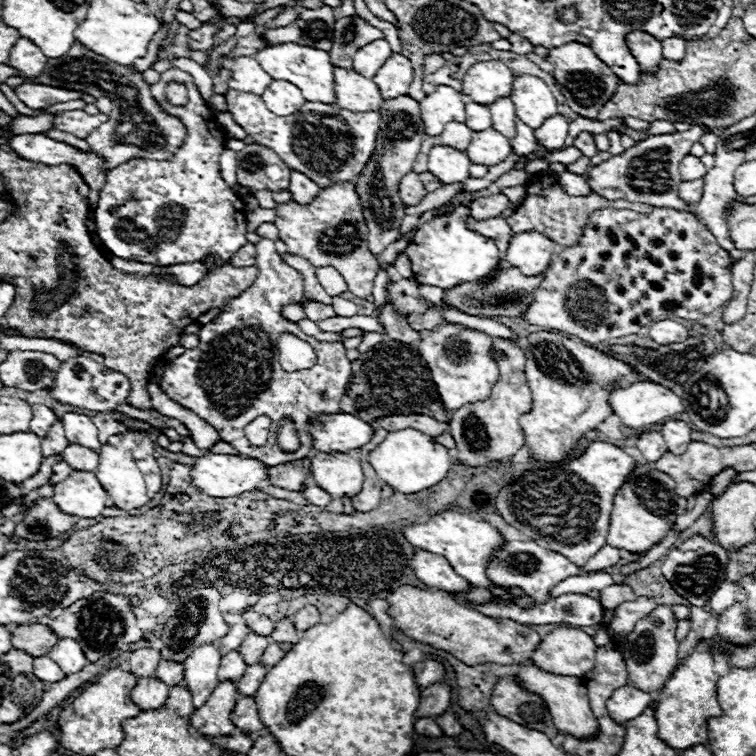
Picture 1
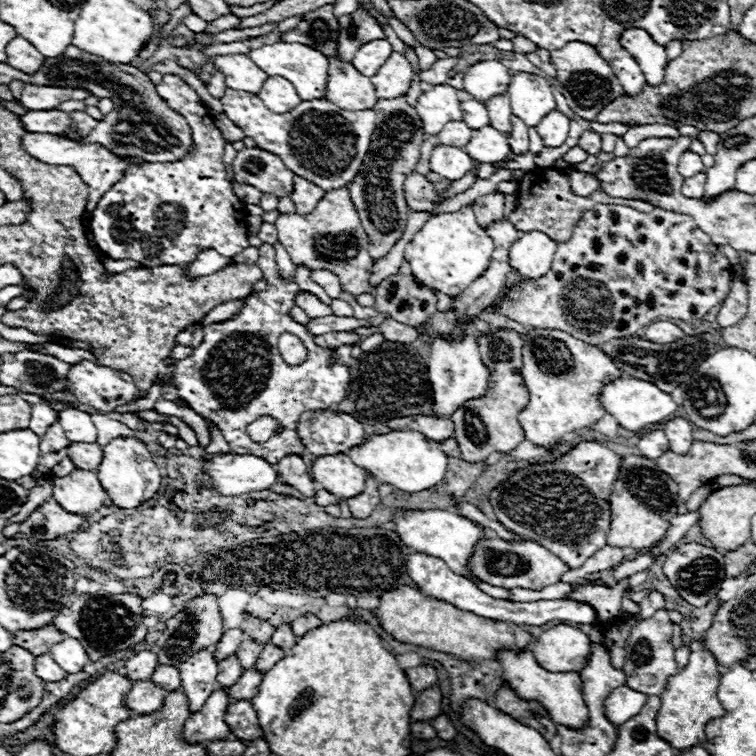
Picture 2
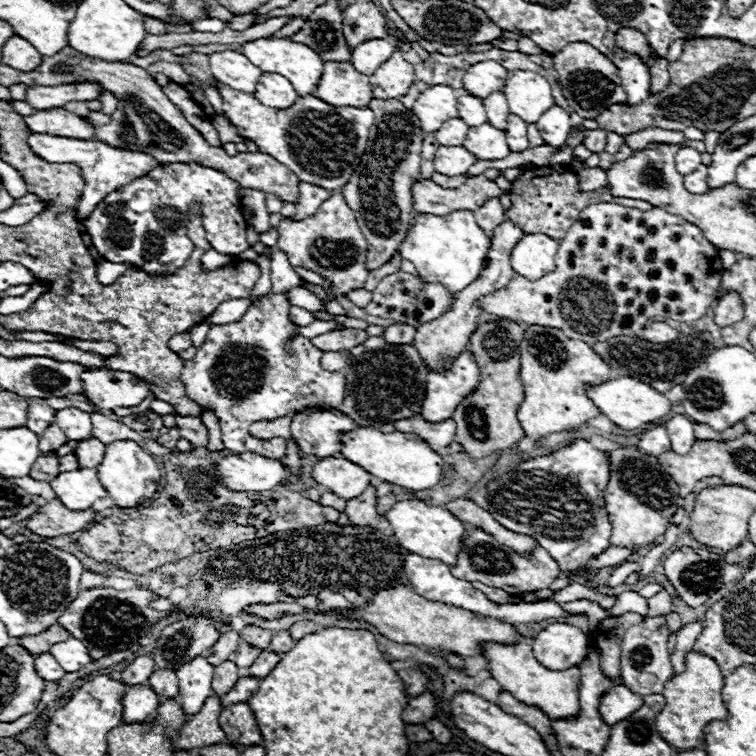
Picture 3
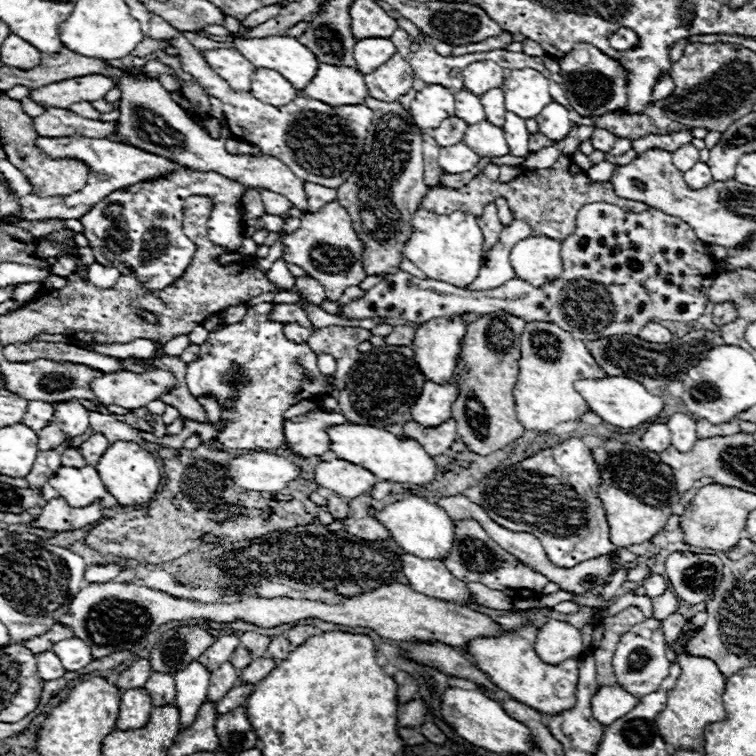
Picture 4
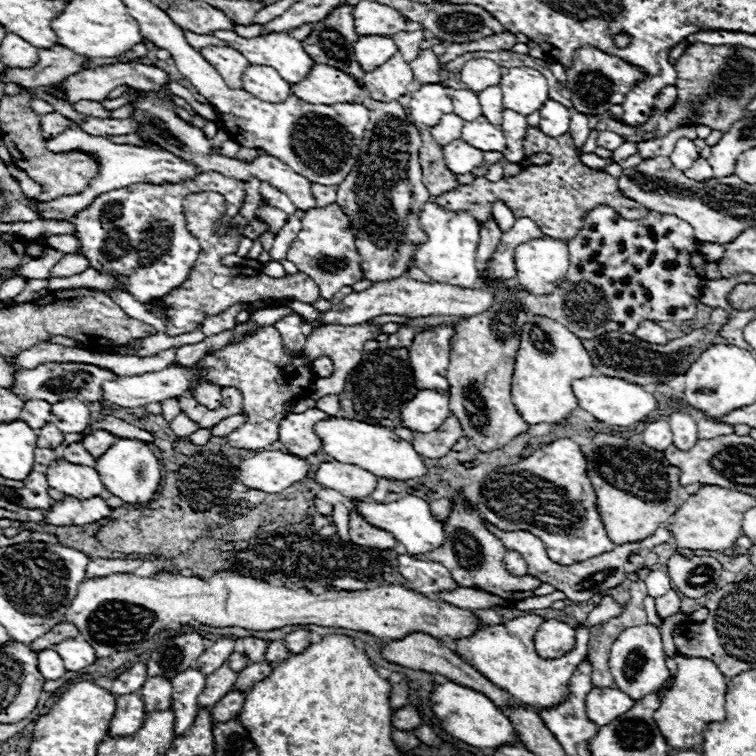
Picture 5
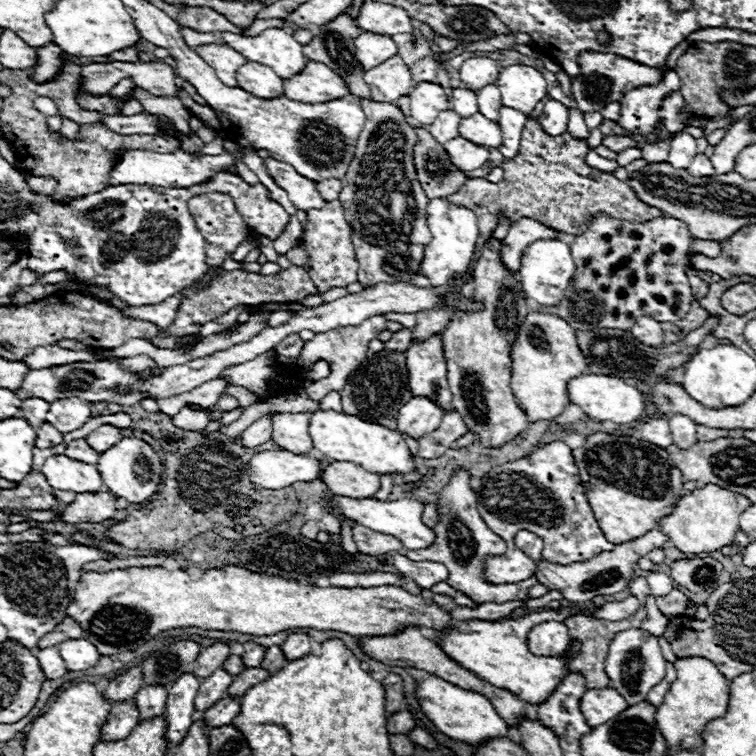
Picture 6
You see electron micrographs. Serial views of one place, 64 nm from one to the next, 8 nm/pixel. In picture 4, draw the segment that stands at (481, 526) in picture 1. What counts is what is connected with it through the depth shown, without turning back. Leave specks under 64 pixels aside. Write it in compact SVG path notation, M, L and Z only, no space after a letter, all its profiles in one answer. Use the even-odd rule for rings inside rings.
M408 496L404 500L398 500L386 506L384 510L374 510L374 516L386 526L386 530L404 548L404 552L420 556L420 558L430 558L430 560L448 558L452 544L454 544L456 522L440 506L430 504L418 496Z

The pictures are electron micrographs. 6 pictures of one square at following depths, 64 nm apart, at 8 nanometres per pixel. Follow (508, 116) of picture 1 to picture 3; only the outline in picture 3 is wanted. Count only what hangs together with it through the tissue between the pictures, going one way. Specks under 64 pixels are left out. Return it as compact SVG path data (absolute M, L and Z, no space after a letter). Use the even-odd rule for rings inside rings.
M494 92L488 98L482 100L486 114L488 114L488 122L500 130L506 130L506 118L508 118L508 100L502 92Z

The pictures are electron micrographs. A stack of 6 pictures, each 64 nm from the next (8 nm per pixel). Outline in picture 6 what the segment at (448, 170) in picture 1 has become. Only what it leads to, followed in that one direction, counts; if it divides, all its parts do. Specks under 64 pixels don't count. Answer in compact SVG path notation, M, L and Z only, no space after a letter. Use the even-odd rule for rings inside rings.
M460 136L446 142L444 150L448 152L450 162L456 168L464 170L464 172L476 170L476 168L480 168L482 164L488 162L488 150L484 150L482 146L476 146L474 142L468 142L468 140L460 138Z

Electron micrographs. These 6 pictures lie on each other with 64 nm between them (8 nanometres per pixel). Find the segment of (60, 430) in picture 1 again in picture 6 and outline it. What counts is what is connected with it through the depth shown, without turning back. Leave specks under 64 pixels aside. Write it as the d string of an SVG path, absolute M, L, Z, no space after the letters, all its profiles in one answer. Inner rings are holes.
M42 424L36 428L36 446L38 448L48 448L48 446L58 446L62 444L62 434L52 426L52 424Z

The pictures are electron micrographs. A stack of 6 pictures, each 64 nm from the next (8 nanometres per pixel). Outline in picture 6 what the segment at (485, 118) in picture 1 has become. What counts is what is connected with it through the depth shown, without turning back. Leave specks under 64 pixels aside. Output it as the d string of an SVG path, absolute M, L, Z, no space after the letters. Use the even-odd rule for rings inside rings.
M454 88L452 90L452 110L456 110L456 114L460 114L462 118L476 114L478 112L476 92L468 88Z

